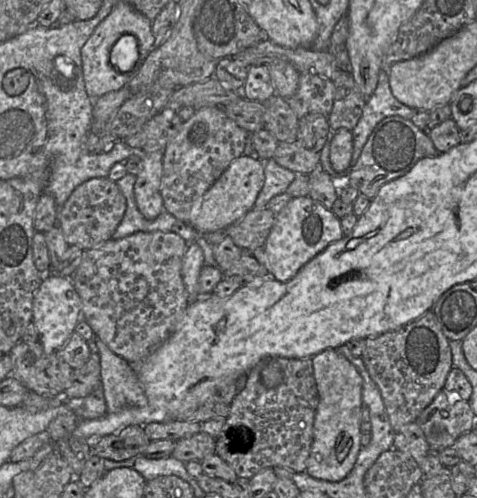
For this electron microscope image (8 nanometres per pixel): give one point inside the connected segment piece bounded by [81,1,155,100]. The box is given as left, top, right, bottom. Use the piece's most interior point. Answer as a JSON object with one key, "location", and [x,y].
{"location":[101,77]}

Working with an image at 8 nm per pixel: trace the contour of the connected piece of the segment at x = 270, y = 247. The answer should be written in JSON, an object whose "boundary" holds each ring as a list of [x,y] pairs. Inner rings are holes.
{"boundary":[[[309,195],[291,198],[275,215],[274,223],[264,244],[272,276],[279,282],[289,281],[302,266],[343,237],[340,219],[331,210]]]}

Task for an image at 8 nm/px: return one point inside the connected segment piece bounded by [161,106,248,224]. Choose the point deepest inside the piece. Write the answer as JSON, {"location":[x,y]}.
{"location":[206,144]}

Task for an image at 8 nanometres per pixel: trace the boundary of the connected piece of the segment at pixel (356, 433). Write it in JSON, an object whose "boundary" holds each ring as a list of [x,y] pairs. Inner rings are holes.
{"boundary":[[[325,349],[312,358],[318,388],[318,406],[313,443],[306,472],[313,478],[340,482],[352,471],[361,451],[363,378],[358,369],[337,349]]]}

